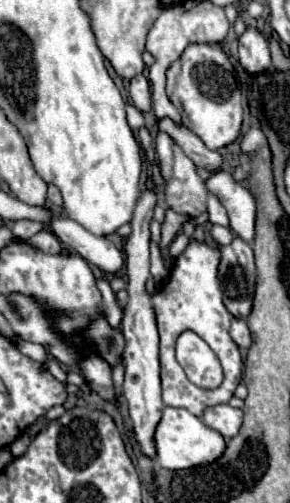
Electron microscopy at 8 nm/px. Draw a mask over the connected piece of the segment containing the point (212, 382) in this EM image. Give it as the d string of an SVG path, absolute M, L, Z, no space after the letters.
M184 331L178 335L176 359L194 385L202 389L220 387L224 379L222 365L208 343L194 331Z

